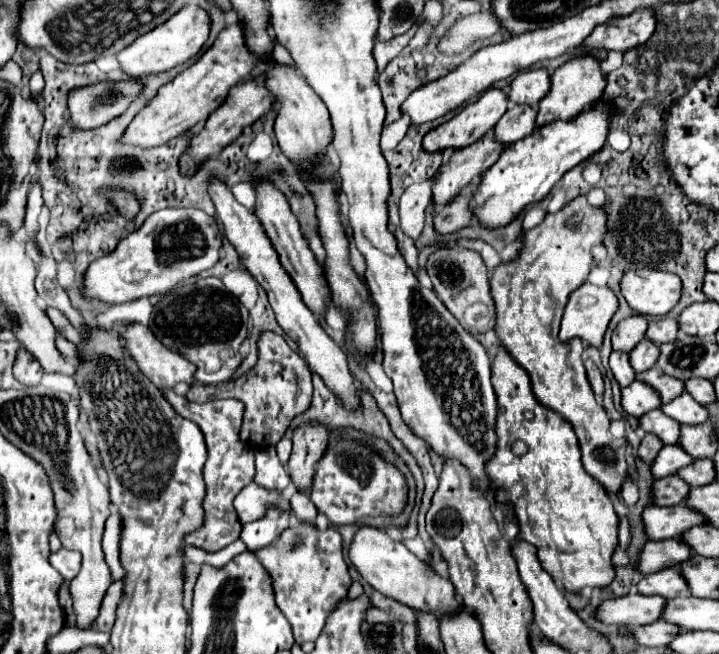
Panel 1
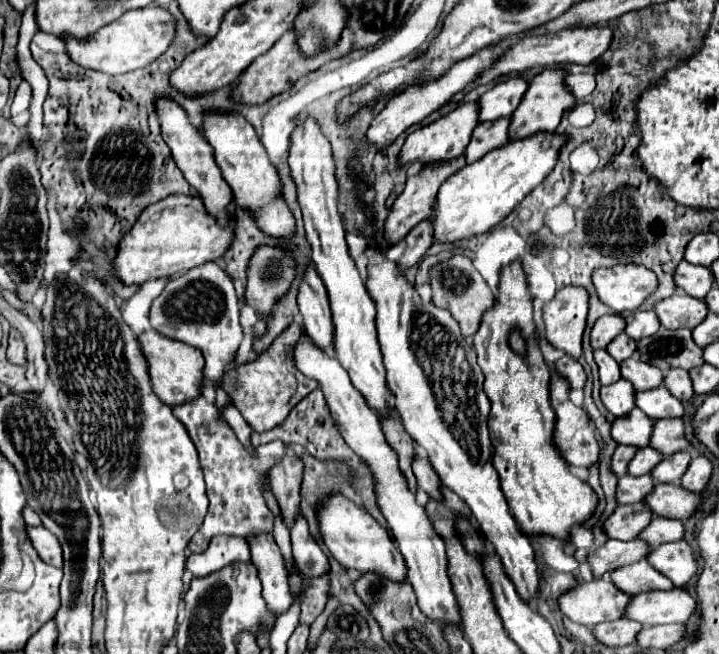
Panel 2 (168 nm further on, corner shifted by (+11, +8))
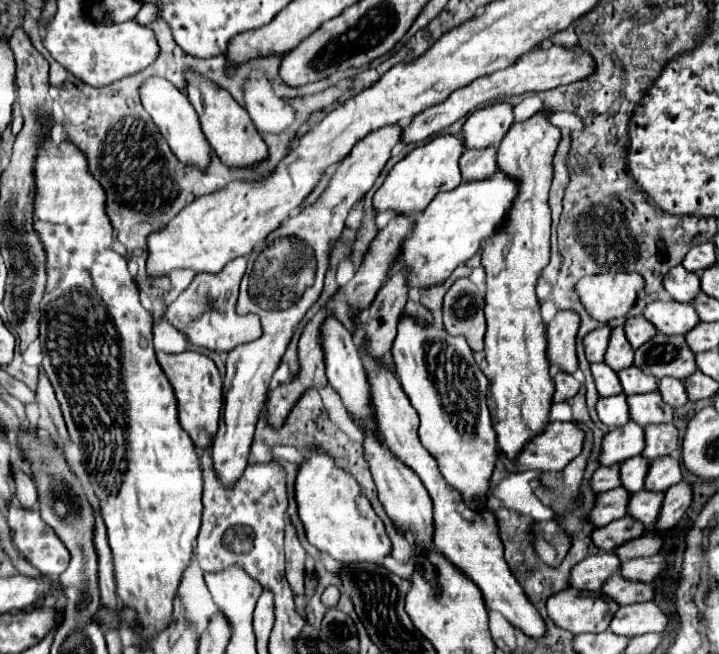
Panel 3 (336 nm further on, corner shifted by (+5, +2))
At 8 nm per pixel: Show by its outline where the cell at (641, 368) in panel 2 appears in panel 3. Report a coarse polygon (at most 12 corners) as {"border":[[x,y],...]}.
{"border":[[637,366],[617,372],[623,392],[657,390],[657,378]]}

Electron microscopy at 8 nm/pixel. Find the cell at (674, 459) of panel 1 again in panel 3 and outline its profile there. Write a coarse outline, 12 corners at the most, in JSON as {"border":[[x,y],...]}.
{"border":[[643,456],[621,464],[621,486],[627,492],[643,490],[649,460]]}

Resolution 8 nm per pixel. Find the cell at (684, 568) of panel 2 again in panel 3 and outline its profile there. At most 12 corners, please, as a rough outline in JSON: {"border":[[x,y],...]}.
{"border":[[667,556],[631,558],[621,562],[627,580],[653,582],[665,568]]}

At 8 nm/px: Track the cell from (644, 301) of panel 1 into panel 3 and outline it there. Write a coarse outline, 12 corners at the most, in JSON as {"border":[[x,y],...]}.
{"border":[[585,276],[575,292],[601,324],[627,316],[643,278]]}

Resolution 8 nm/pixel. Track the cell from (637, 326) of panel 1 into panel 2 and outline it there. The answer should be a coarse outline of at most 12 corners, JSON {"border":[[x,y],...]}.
{"border":[[601,316],[591,330],[591,346],[607,348],[625,332],[625,318]]}

